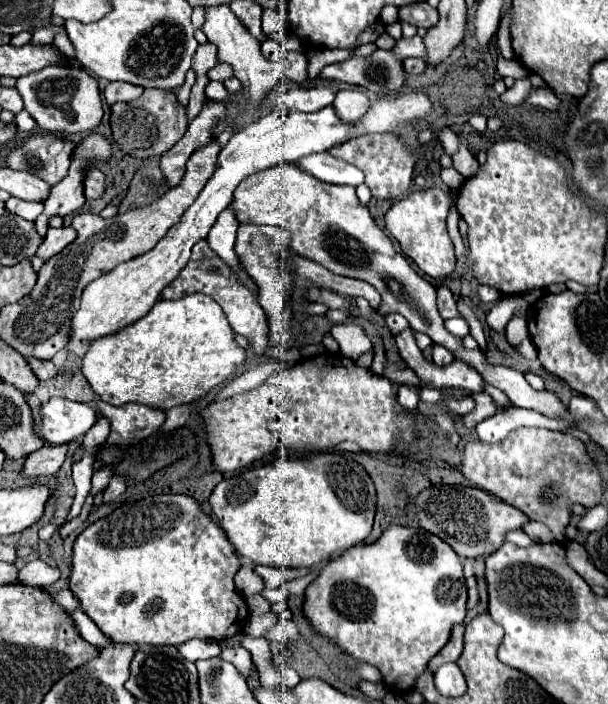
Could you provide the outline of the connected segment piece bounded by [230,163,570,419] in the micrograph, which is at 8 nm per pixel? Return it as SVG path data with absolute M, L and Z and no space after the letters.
M294 163L276 165L262 173L246 177L234 191L234 201L230 207L236 211L238 221L258 223L258 225L278 225L288 237L296 255L308 257L336 275L362 279L378 289L382 295L382 305L378 315L400 313L408 319L414 331L426 333L434 343L446 347L456 359L466 361L470 367L476 367L480 375L494 387L502 389L516 407L534 409L546 417L570 419L568 409L560 399L550 391L536 391L528 385L524 373L510 367L494 367L484 359L480 349L466 349L462 339L448 333L444 319L436 307L436 289L430 281L420 277L404 255L396 253L392 241L386 233L374 223L368 209L360 205L354 187L348 185L330 185L314 179L306 171L298 169Z

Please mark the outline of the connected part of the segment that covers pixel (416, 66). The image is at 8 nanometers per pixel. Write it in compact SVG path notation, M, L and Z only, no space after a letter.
M412 57L412 59L406 59L406 61L402 63L402 67L404 67L404 71L410 73L410 75L420 75L420 73L426 69L426 63L424 63L424 59Z

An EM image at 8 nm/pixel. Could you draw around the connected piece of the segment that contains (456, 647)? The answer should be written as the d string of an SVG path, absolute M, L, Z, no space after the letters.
M456 625L454 631L452 631L452 637L448 641L448 645L430 659L428 663L428 669L430 671L436 671L440 667L440 663L448 663L448 661L458 661L458 657L462 655L462 647L464 647L464 625Z

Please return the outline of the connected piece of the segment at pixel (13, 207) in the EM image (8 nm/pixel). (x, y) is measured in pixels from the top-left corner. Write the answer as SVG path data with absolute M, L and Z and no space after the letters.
M10 197L10 199L6 201L6 209L8 209L10 213L14 213L14 215L26 219L26 221L34 221L34 219L42 213L42 207L44 207L44 205L40 205L40 203L20 201L20 199L16 199L16 197Z

